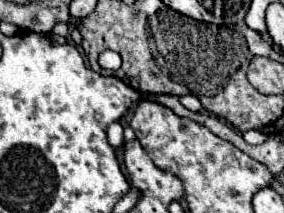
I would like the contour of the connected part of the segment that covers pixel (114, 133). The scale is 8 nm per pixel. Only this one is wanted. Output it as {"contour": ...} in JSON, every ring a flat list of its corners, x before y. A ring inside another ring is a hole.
{"contour":[[116,121,116,123,112,123,110,127,108,127,108,143,112,145,112,147,122,147,122,125]]}

